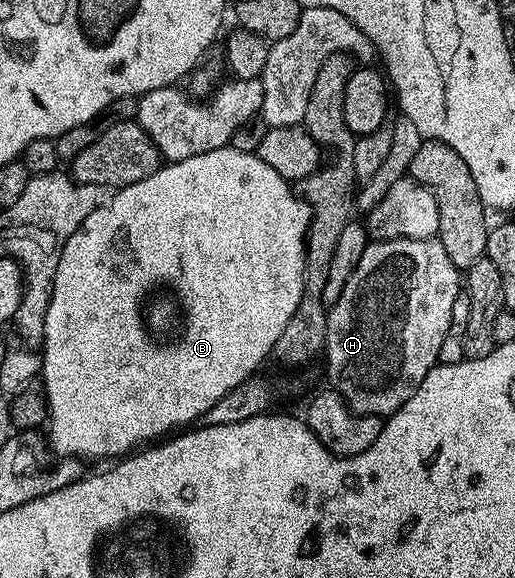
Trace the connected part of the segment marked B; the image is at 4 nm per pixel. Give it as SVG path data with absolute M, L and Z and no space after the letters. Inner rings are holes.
M230 147L205 151L205 155L160 164L149 179L141 179L141 183L129 183L129 187L114 190L108 202L97 207L73 231L57 262L41 344L41 380L47 396L45 422L51 428L50 448L58 456L77 457L88 462L99 461L102 457L122 458L148 443L158 442L198 422L209 407L217 403L217 399L229 395L229 391L233 391L248 377L256 376L258 369L255 368L267 356L272 356L277 339L281 339L289 319L293 319L303 294L311 208L296 190L294 193L291 189L294 189L292 182L277 175L277 171L262 161L258 153L246 153Z

